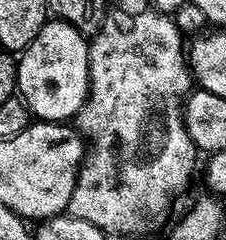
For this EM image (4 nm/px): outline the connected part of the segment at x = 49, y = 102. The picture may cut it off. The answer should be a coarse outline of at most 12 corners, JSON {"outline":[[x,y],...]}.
{"outline":[[48,18],[18,56],[36,120],[74,120],[89,90],[88,40]]}

